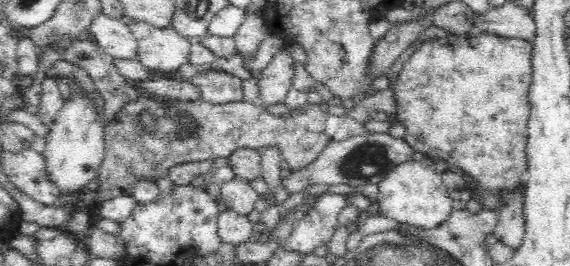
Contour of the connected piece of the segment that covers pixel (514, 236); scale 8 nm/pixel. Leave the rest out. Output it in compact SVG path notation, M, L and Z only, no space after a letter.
M511 194L501 196L507 202L499 210L499 222L495 228L495 236L500 244L511 250L516 250L523 242L526 231L526 218L524 215L524 200L515 199Z

